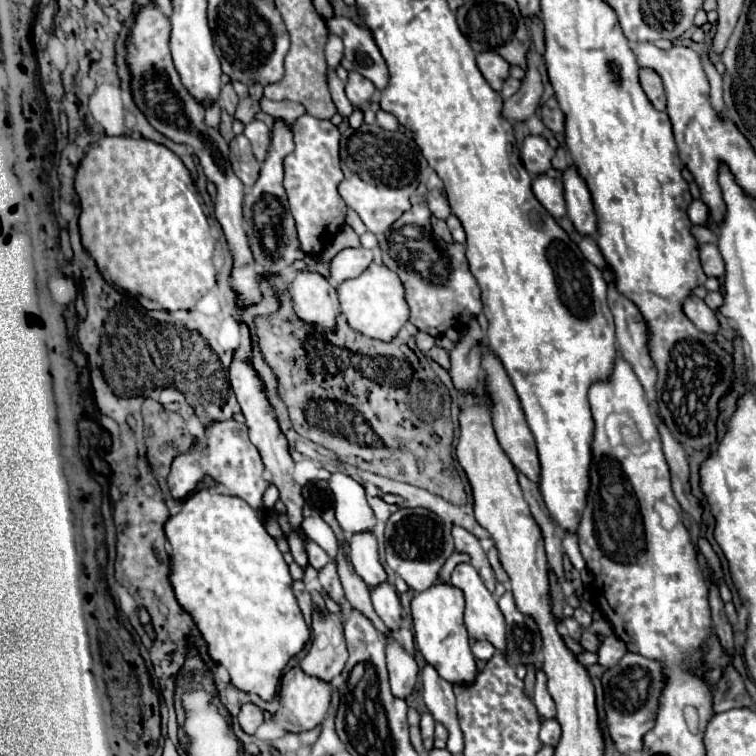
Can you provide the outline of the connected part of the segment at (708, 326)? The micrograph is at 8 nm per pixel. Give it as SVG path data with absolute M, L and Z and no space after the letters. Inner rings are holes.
M691 295L685 303L683 303L683 311L685 315L693 321L693 325L705 333L711 333L715 335L719 331L719 321L717 321L717 315L713 309L709 309L705 305L703 299Z

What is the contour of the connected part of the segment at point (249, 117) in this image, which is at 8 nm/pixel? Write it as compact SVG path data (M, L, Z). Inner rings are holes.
M253 85L249 89L249 95L239 101L239 107L235 111L235 119L243 121L245 125L251 123L255 119L255 115L261 111L261 107L259 107L261 97L263 97L263 87L261 85Z

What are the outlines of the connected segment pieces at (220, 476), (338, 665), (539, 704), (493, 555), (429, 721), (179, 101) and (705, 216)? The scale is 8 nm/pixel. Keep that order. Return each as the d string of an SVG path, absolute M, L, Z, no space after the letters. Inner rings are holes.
M217 421L205 431L201 445L205 447L203 451L191 449L189 453L179 455L173 461L171 473L167 479L171 497L173 499L185 499L189 493L195 491L201 477L209 473L219 485L227 487L229 495L241 497L253 509L257 509L257 513L263 515L263 491L269 487L269 483L261 479L263 463L261 463L259 451L253 447L253 443L247 437L247 427L243 423L237 423L237 421Z
M315 609L311 629L313 629L313 643L311 643L309 653L299 661L299 667L303 673L307 673L311 677L317 677L323 683L331 683L331 679L337 677L347 663L347 647L345 647L345 637L343 637L341 615L327 613L325 617L319 617L317 609Z
M537 671L537 683L535 683L535 699L533 699L539 715L543 719L553 719L555 717L555 703L547 691L547 679L543 671Z
M491 547L489 549L489 563L491 563L491 567L493 567L493 571L495 571L495 577L497 577L497 581L501 581L501 583L509 583L509 577L505 575L505 571L503 571L503 567L501 567L501 563L499 563L499 559L497 559L497 549L495 547Z
M431 713L421 715L421 735L423 735L423 747L427 753L433 749L433 725L435 725L435 719Z
M155 3L141 5L135 11L135 23L131 27L129 39L127 39L127 67L131 73L131 93L133 101L139 107L139 111L147 117L147 121L169 137L175 143L191 145L195 155L199 157L199 163L207 175L209 181L217 185L217 201L215 201L215 215L225 231L227 241L233 245L233 273L231 273L231 285L239 293L239 305L251 305L261 299L257 273L253 271L253 255L247 243L247 235L243 229L243 183L237 179L237 175L231 169L229 163L229 149L219 133L219 129L213 129L205 125L205 107L199 103L181 83L181 77L173 65L173 59L169 55L169 19L155 7Z
M701 199L693 201L691 207L689 207L689 217L691 217L693 225L705 225L705 223L709 223L709 209L707 209L707 205Z

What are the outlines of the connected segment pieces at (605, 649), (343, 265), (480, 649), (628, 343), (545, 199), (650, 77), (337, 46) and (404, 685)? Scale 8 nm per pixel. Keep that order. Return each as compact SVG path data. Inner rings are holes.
M615 635L605 637L605 641L598 651L598 663L605 667L613 667L613 663L617 663L625 655L625 651L627 651L627 647L619 637L615 637Z
M357 247L357 249L343 249L341 253L337 253L331 261L331 279L335 279L337 283L343 283L347 279L353 279L357 275L361 275L371 263L375 261L375 255L371 249L365 247Z
M475 641L471 651L473 651L475 659L483 659L483 661L489 661L495 655L495 647L489 641Z
M609 283L607 289L607 301L609 309L615 317L615 329L617 329L617 351L619 355L633 367L635 375L639 377L651 409L657 411L655 399L653 399L653 383L657 379L657 369L653 367L653 361L649 359L645 339L647 339L647 327L641 319L641 313L637 307L623 297L613 283Z
M539 175L537 179L533 179L533 193L539 199L539 203L555 219L561 219L567 213L565 199L563 199L563 183L561 183L561 179L551 179L547 175Z
M641 69L639 79L641 79L641 87L643 87L647 99L651 101L651 105L653 105L657 111L665 111L665 91L663 91L661 77L659 77L655 71Z
M329 35L327 47L325 47L325 55L327 55L329 67L335 71L335 67L339 65L339 61L343 57L343 43L341 43L341 39L337 35Z
M387 637L387 669L391 693L397 699L407 699L413 691L417 677L417 661L393 637Z

